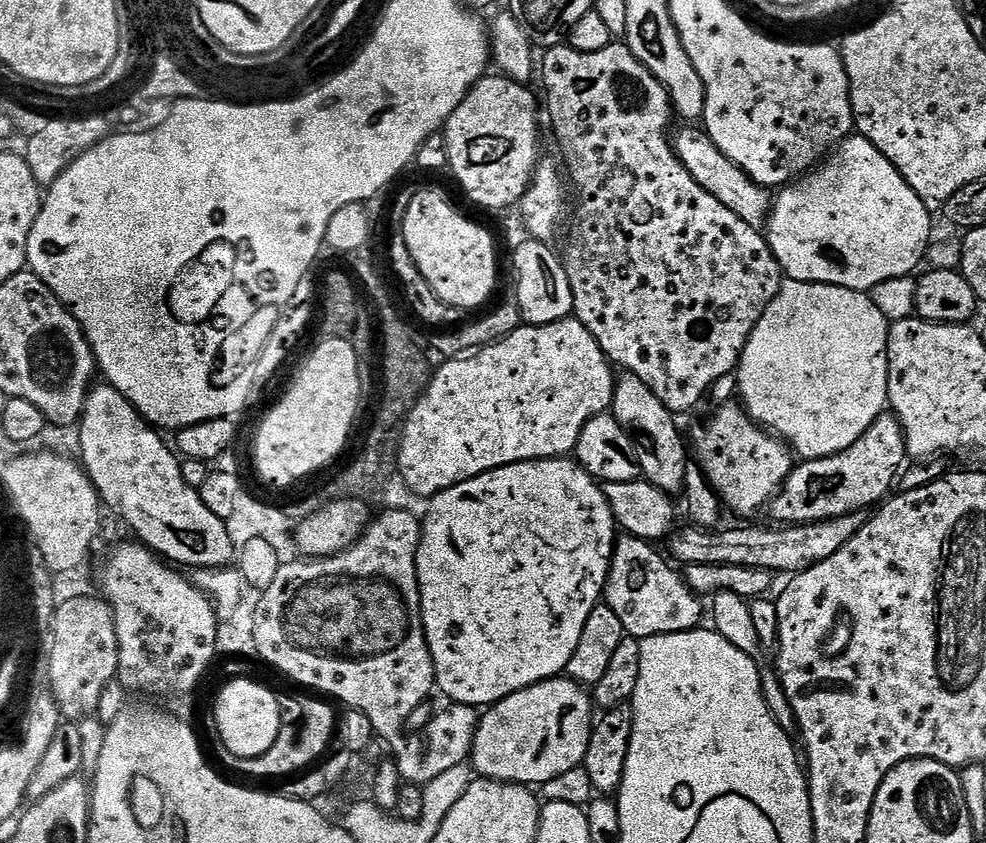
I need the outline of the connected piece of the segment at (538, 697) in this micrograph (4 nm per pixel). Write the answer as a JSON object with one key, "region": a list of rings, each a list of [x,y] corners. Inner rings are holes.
{"region":[[[553,678],[518,690],[505,700],[491,705],[481,715],[480,725],[472,743],[470,764],[476,767],[475,775],[486,780],[499,780],[502,784],[542,786],[558,778],[558,774],[566,774],[566,770],[581,767],[591,744],[594,727],[594,700],[589,693],[587,696],[583,691],[587,692],[571,678]]]}

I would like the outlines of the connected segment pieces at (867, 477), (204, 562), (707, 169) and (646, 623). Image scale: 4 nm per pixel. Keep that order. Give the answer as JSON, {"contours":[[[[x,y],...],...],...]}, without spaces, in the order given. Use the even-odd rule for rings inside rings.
{"contours":[[[[885,414],[878,417],[869,432],[846,451],[821,460],[797,463],[788,473],[784,487],[767,505],[766,512],[780,526],[811,526],[823,524],[826,520],[837,520],[839,516],[864,512],[876,506],[871,504],[878,503],[880,499],[883,501],[893,491],[892,479],[895,478],[896,471],[898,476],[905,467],[904,460],[907,456],[908,445],[904,443],[903,424],[895,415]]],[[[107,382],[98,384],[87,393],[78,429],[80,428],[80,452],[84,455],[82,464],[101,501],[120,512],[121,518],[141,536],[137,537],[159,557],[166,556],[180,564],[197,564],[195,567],[200,570],[231,565],[234,548],[232,552],[229,525],[220,520],[218,514],[211,512],[206,507],[206,502],[202,502],[199,491],[191,488],[186,478],[182,478],[181,461],[177,453],[169,445],[169,449],[164,445],[164,440],[160,437],[163,435],[141,419],[117,388]]],[[[684,126],[676,140],[674,136],[674,151],[684,169],[694,178],[694,182],[698,182],[702,190],[714,194],[714,198],[718,198],[722,206],[734,210],[734,214],[738,214],[738,218],[748,224],[760,226],[767,221],[768,213],[772,211],[773,193],[755,184],[739,166],[730,162],[730,158],[726,158],[726,154],[722,154],[722,150],[712,144],[706,131],[699,127],[696,129],[696,126]]],[[[620,538],[612,554],[612,569],[603,599],[608,607],[622,618],[622,626],[629,637],[639,641],[658,634],[690,632],[701,627],[705,602],[686,582],[685,577],[671,568],[647,540]]]]}

